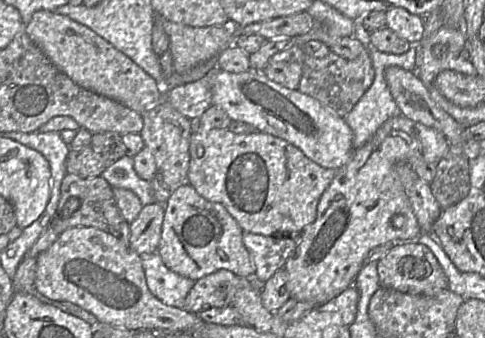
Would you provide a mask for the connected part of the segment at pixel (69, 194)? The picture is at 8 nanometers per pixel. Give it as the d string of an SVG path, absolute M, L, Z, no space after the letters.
M67 173L61 182L59 203L49 227L58 234L73 227L97 228L130 246L129 223L122 217L117 207L113 187L102 177L80 178Z

